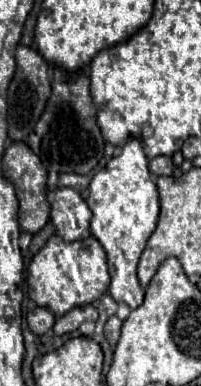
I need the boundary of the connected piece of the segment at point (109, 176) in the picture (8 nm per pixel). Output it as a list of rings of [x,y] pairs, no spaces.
[[[131,138],[121,148],[121,154],[111,158],[107,166],[93,176],[87,204],[93,212],[91,234],[107,252],[107,264],[111,272],[109,292],[117,302],[125,302],[131,308],[137,308],[143,302],[143,290],[135,274],[137,262],[159,218],[159,194],[139,138]]]

